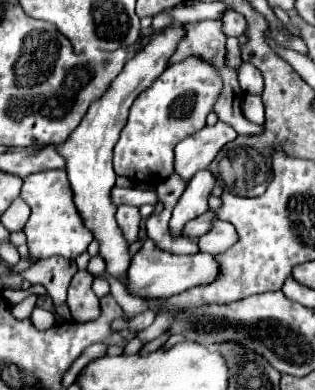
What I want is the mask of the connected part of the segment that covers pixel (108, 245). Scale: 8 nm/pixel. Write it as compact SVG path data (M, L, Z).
M173 25L171 29L165 29L159 35L153 35L151 43L137 53L133 59L127 61L127 67L123 67L121 75L111 83L107 95L103 99L97 99L87 115L83 117L81 125L69 135L69 139L59 147L59 153L67 159L67 175L71 181L71 189L75 195L75 207L85 223L85 227L93 233L93 237L99 241L99 255L107 263L107 273L117 277L123 285L127 283L127 269L131 263L129 243L123 237L123 231L119 229L115 221L117 205L111 201L111 189L115 187L115 171L113 171L113 147L119 139L119 133L127 121L129 107L137 99L141 91L145 91L167 67L167 59L173 55L179 37L183 37L181 25Z

